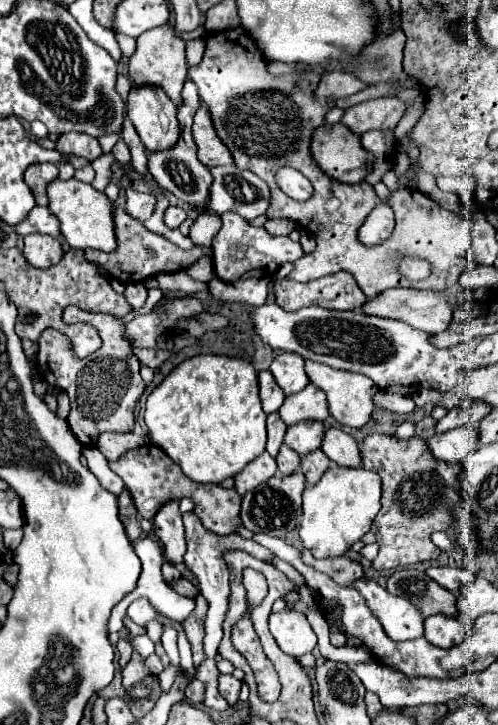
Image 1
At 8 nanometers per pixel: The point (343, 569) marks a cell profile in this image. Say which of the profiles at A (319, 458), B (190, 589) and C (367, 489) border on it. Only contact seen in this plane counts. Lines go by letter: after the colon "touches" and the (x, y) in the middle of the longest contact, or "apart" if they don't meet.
A: apart
B: apart
C: touches (322, 558)

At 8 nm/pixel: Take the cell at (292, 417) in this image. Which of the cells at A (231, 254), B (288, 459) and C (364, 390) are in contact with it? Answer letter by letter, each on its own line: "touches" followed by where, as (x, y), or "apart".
A: apart
B: apart
C: touches (325, 396)

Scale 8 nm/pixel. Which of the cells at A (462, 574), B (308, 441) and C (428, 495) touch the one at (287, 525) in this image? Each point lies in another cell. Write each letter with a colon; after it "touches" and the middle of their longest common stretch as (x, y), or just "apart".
A: apart
B: apart
C: apart

